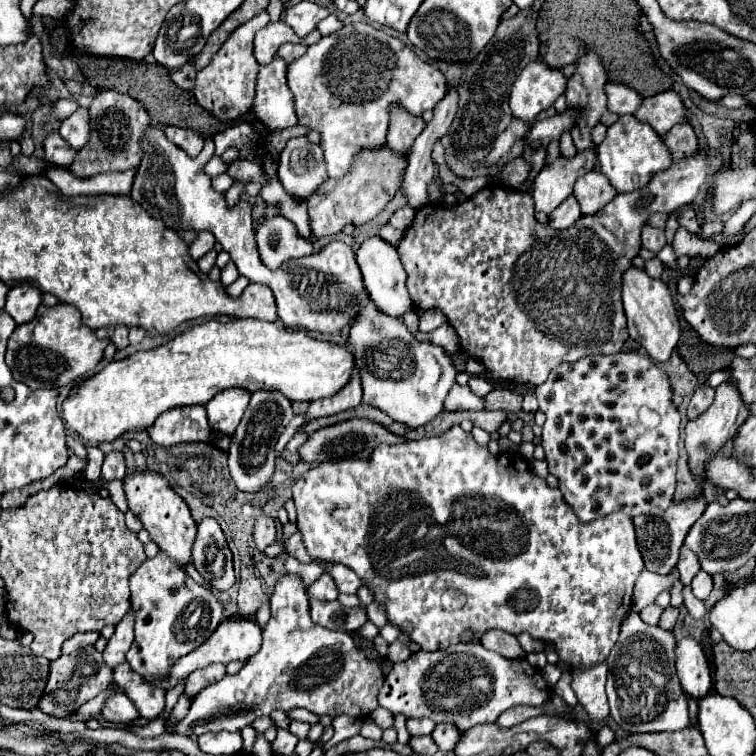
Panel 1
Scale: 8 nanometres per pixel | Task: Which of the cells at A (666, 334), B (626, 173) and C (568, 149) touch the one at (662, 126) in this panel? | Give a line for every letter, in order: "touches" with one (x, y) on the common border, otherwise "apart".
A: apart
B: touches (648, 125)
C: apart

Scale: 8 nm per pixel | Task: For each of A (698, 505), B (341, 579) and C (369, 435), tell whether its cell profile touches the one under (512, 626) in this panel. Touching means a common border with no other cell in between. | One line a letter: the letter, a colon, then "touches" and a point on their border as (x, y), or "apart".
A: touches (637, 544)
B: touches (348, 568)
C: touches (359, 458)

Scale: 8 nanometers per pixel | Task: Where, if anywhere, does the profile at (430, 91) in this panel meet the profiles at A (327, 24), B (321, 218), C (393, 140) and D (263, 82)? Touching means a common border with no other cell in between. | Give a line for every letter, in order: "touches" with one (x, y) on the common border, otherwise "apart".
A: touches (336, 31)
B: touches (353, 160)
C: touches (389, 116)
D: touches (291, 94)

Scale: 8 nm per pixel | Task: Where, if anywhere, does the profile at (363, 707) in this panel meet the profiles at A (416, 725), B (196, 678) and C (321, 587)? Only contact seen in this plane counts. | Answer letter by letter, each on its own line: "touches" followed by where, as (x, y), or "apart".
A: apart
B: touches (207, 686)
C: touches (306, 594)

